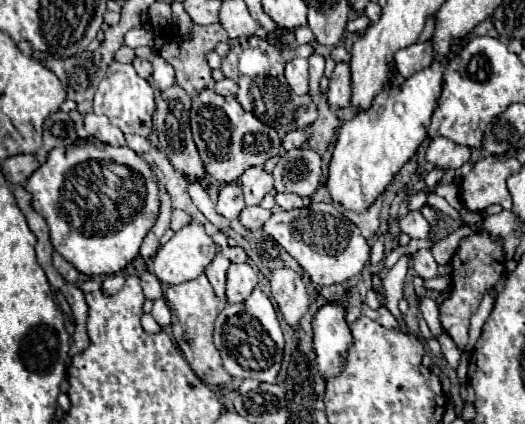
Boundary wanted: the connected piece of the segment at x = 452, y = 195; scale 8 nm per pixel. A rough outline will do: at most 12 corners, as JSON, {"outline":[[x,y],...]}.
{"outline":[[440,184],[434,192],[456,210],[463,204],[454,184]]}

